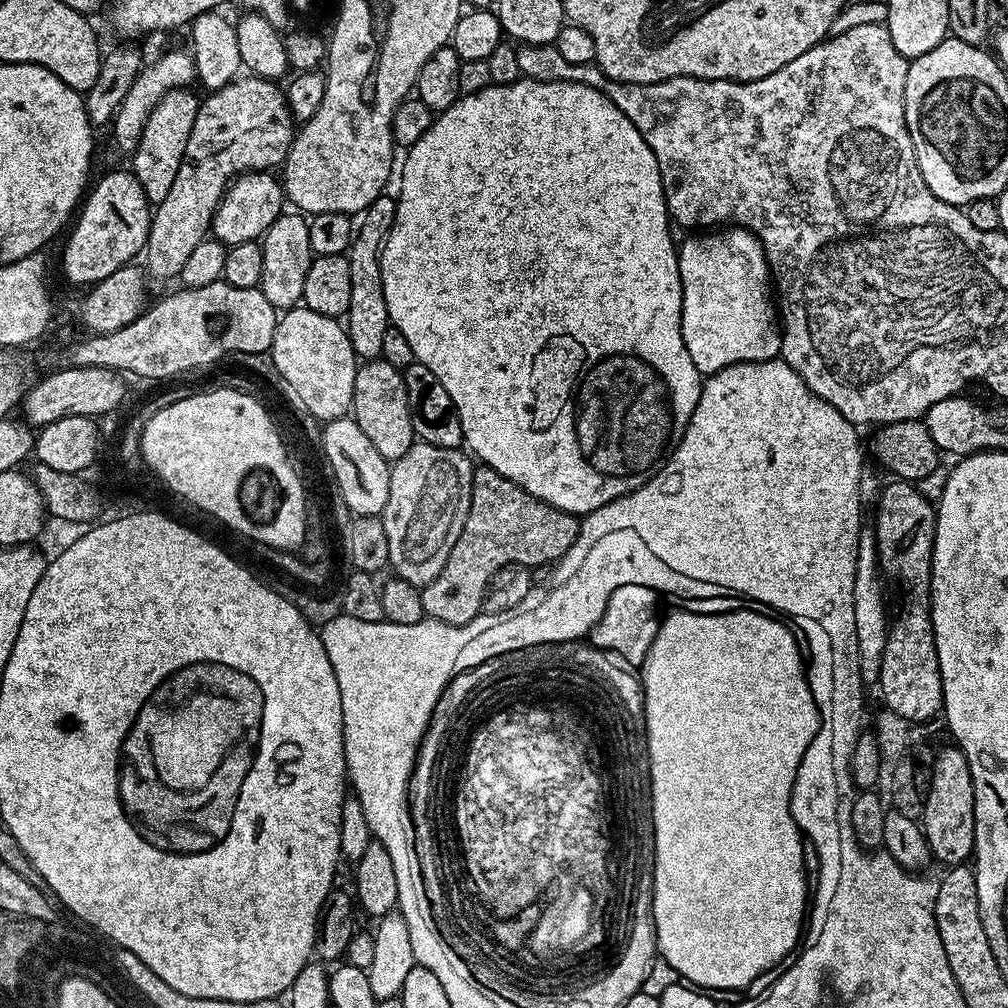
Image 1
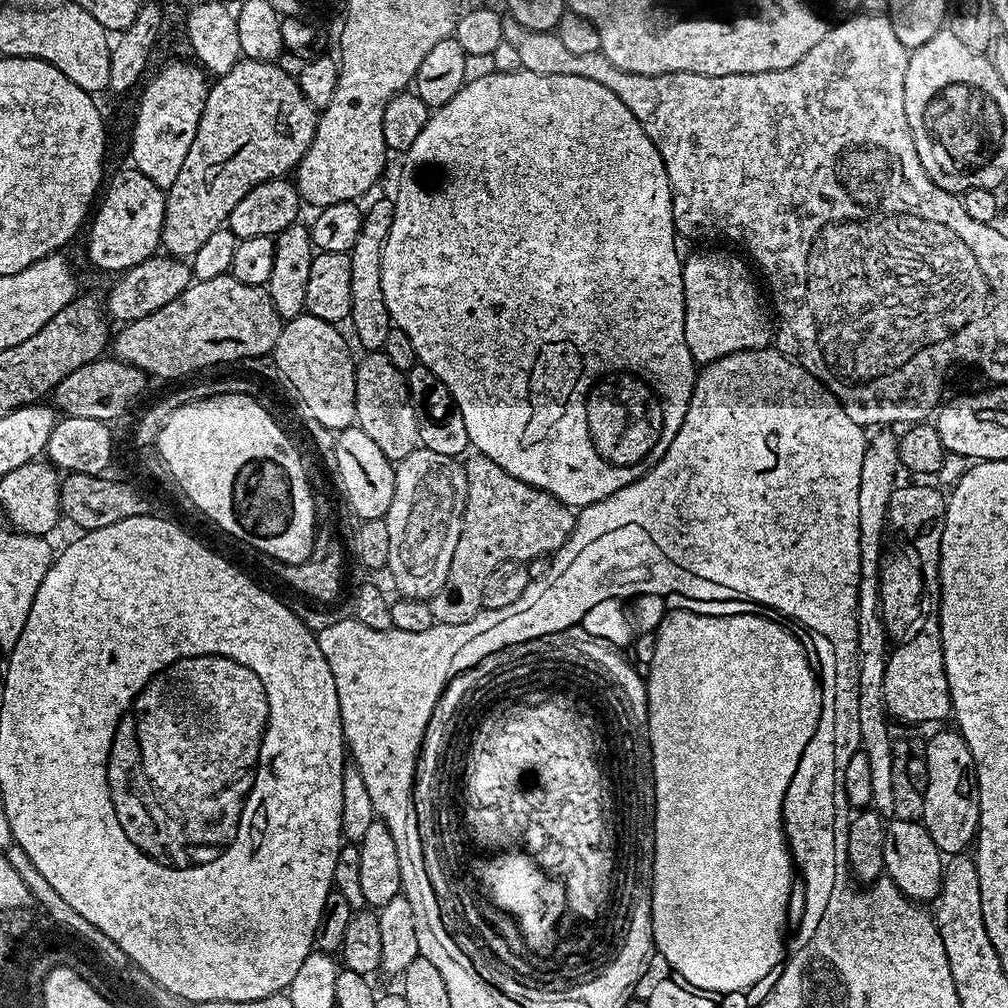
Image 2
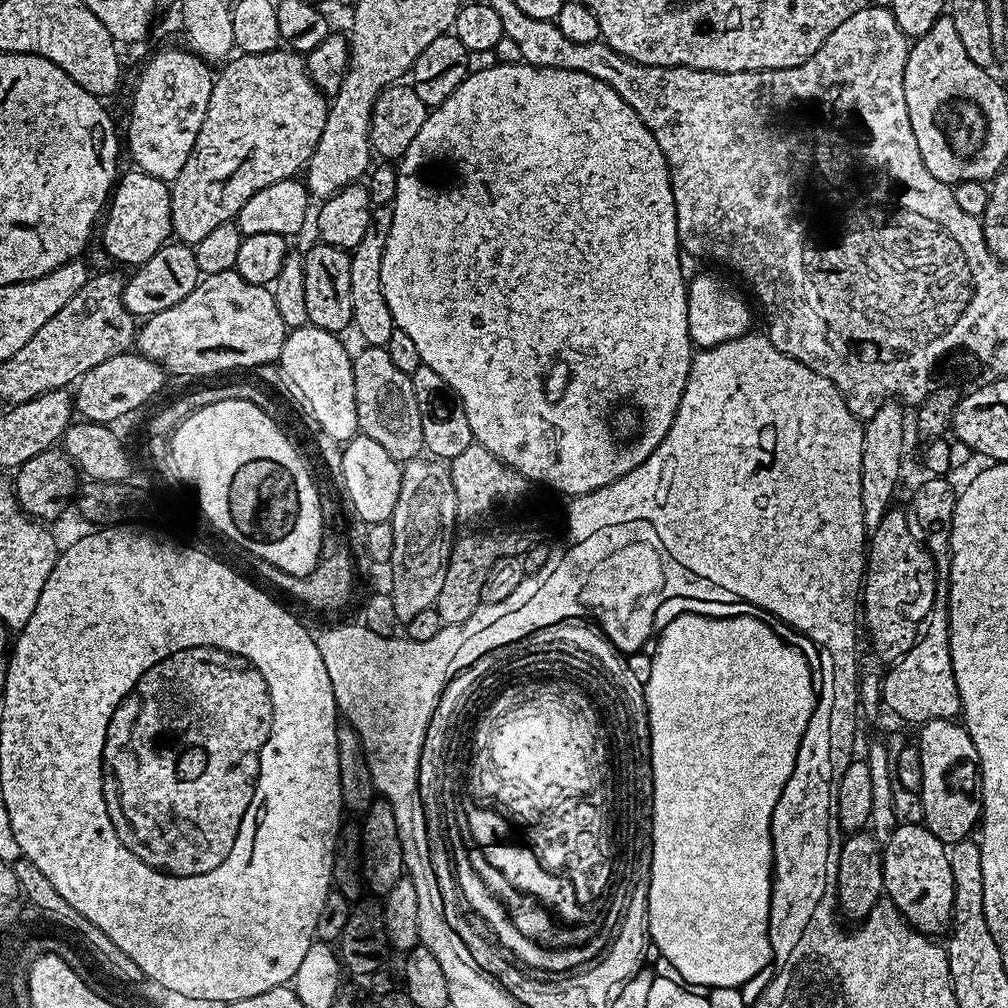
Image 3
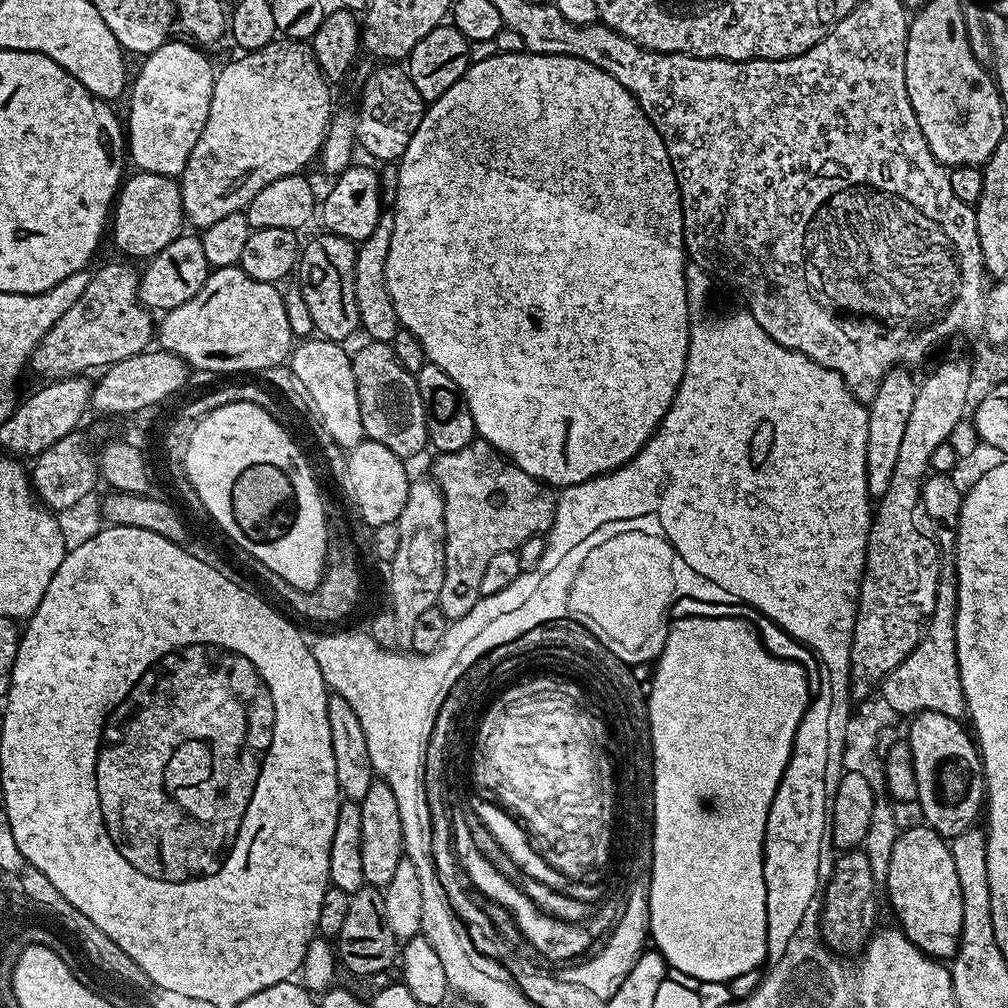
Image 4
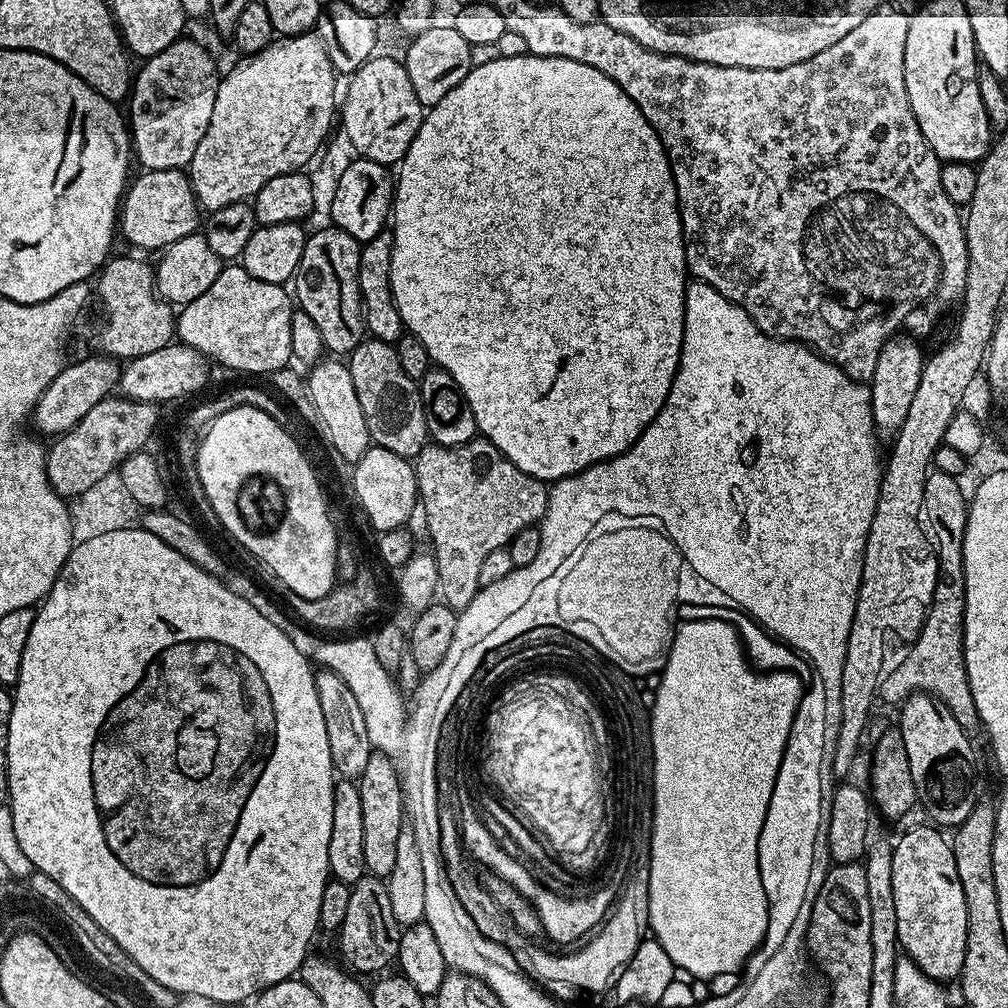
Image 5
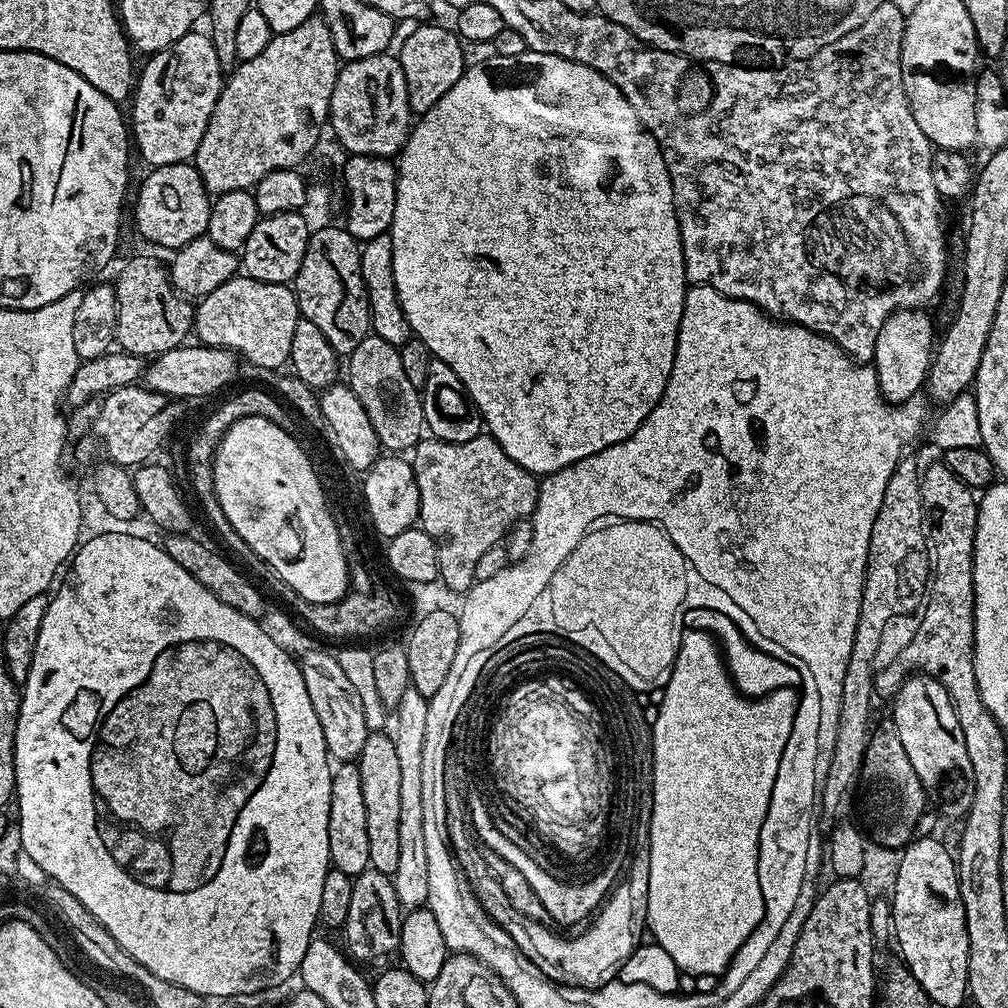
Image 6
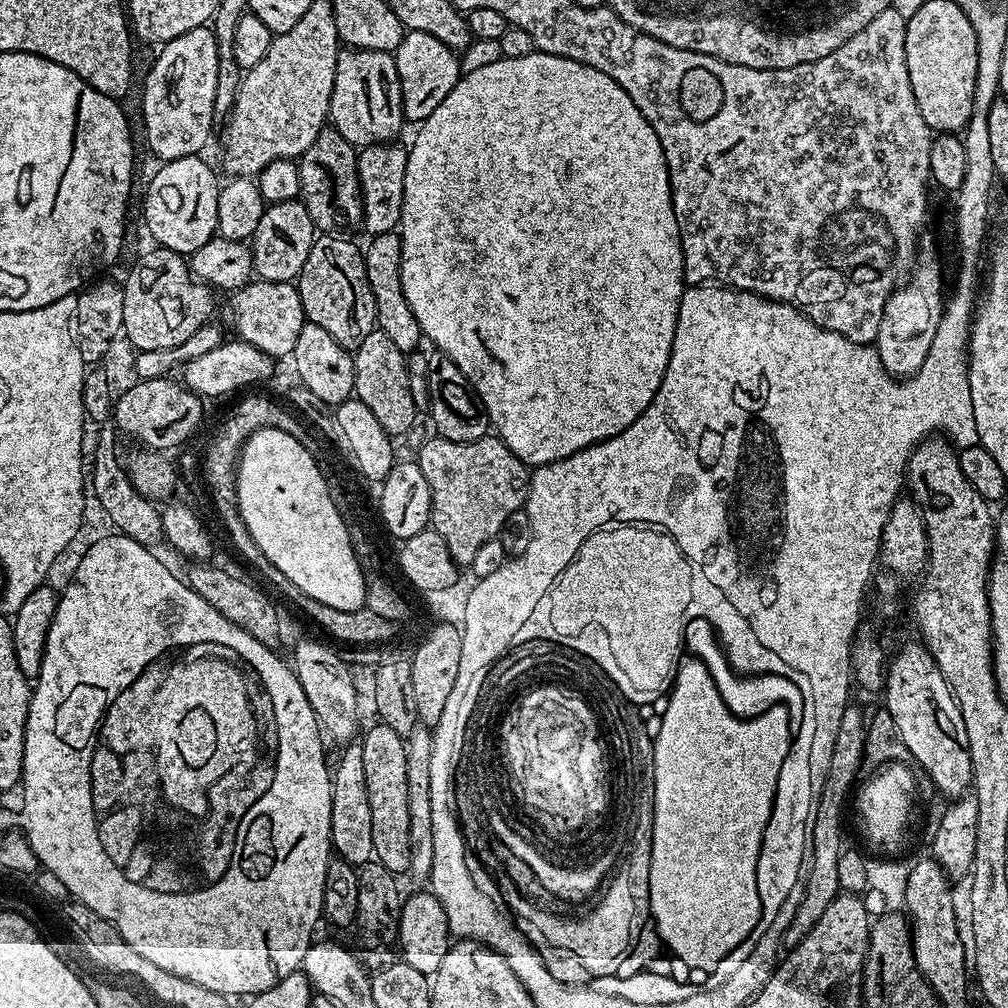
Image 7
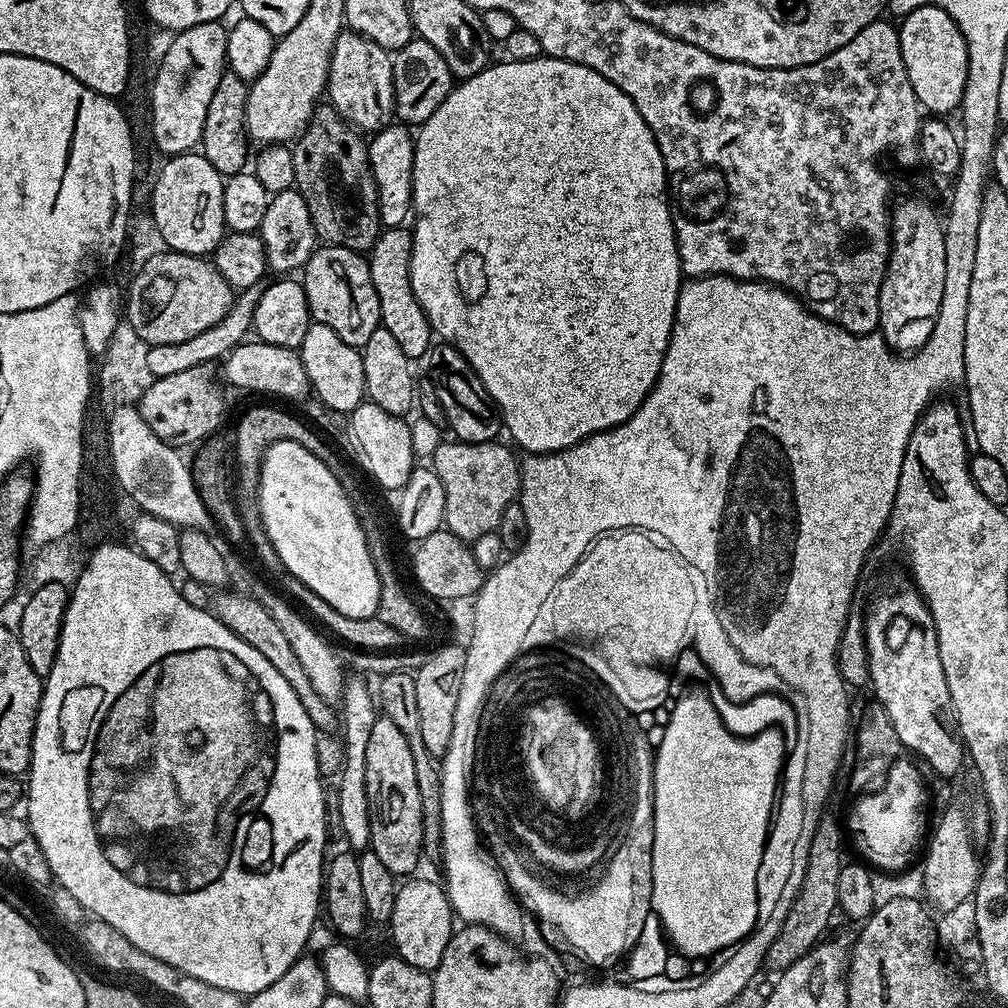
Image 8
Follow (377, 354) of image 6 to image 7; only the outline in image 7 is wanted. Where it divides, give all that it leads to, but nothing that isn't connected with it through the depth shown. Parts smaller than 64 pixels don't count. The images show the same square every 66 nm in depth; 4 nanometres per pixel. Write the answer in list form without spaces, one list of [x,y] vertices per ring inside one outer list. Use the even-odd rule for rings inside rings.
[[[380,329],[371,331],[353,353],[355,397],[366,405],[391,436],[406,433],[418,417],[408,384],[406,359],[406,354]]]

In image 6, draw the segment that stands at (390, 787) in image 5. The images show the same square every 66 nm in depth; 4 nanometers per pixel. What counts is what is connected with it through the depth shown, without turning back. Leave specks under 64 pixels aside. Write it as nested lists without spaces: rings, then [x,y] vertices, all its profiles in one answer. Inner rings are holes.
[[[369,731],[366,744],[358,759],[362,778],[362,793],[366,804],[366,827],[369,834],[370,866],[393,877],[398,869],[399,818],[401,817],[401,767],[395,739],[387,731]]]

